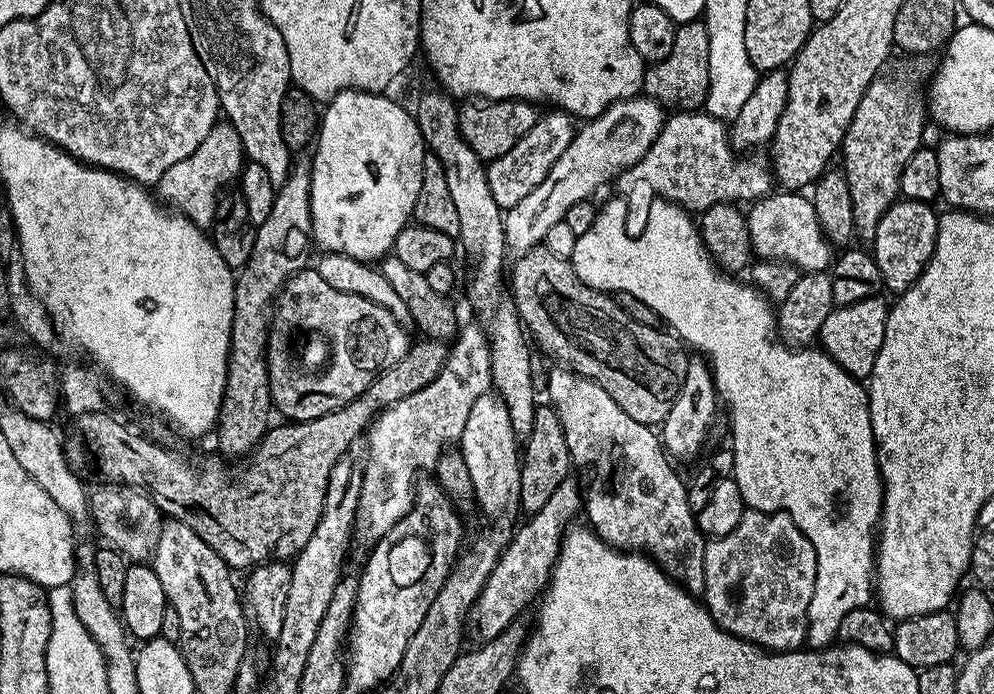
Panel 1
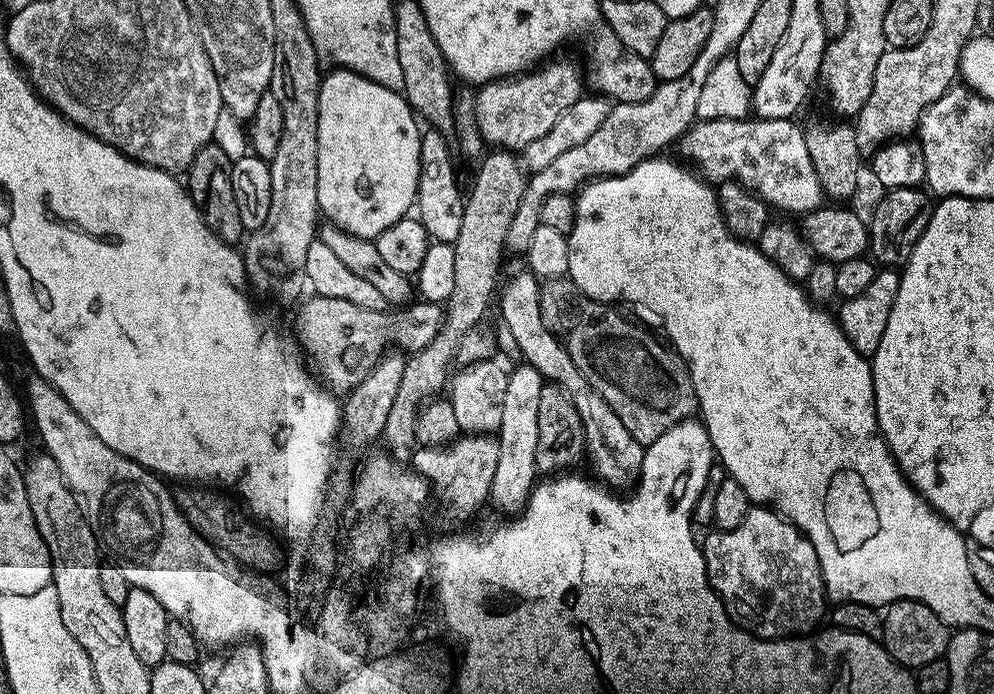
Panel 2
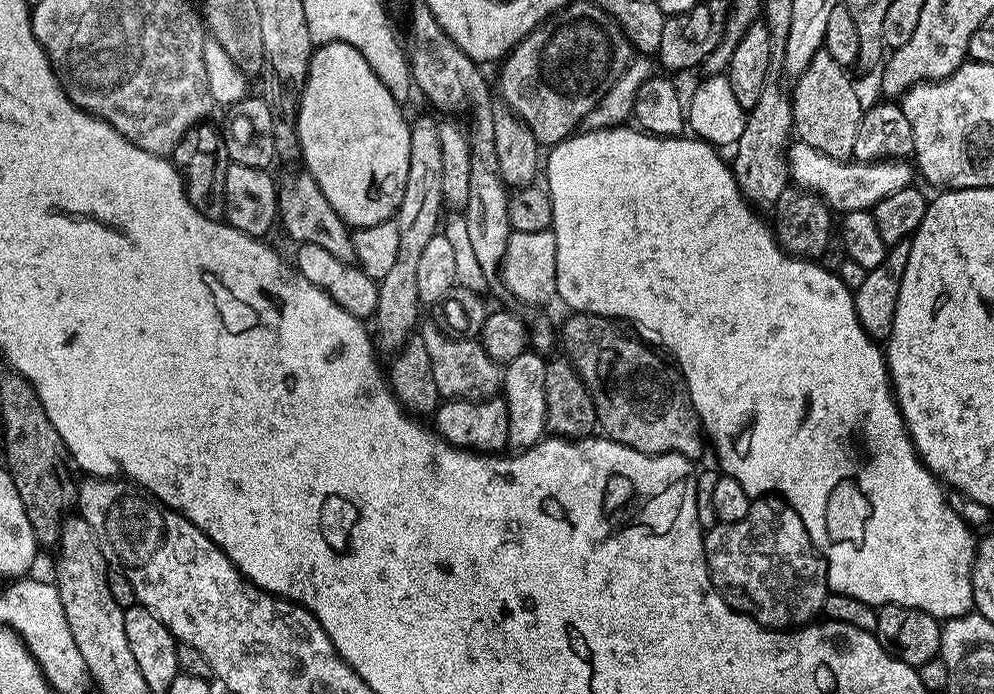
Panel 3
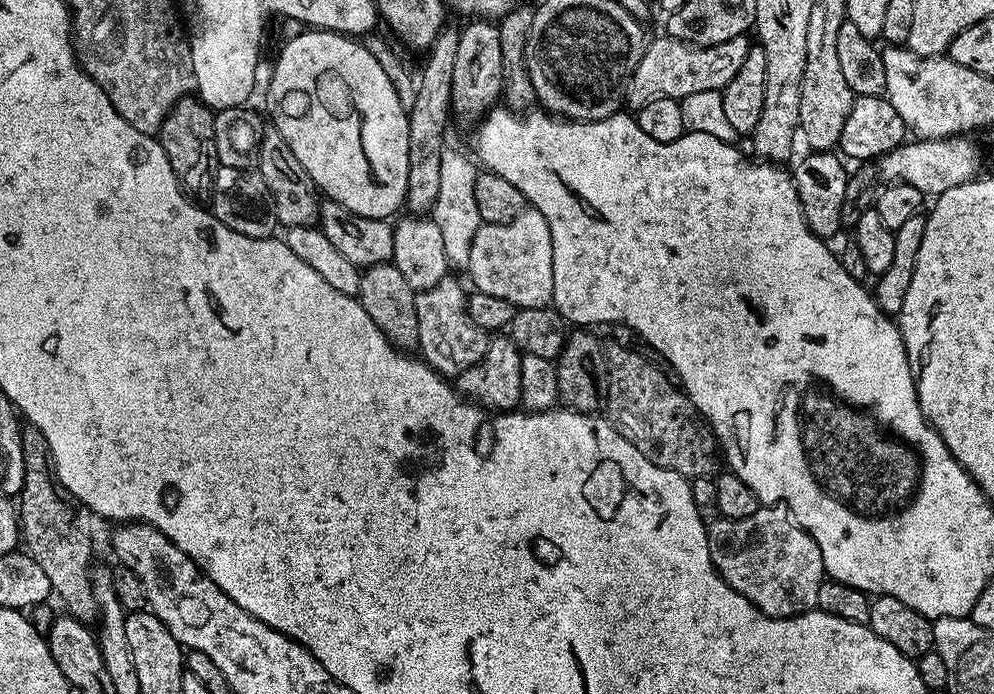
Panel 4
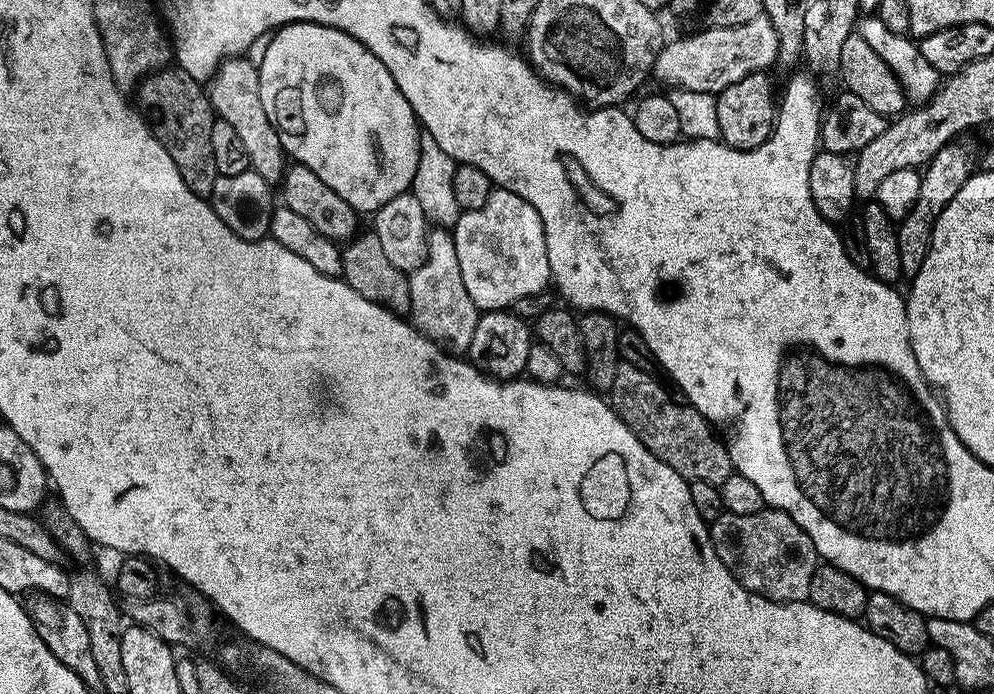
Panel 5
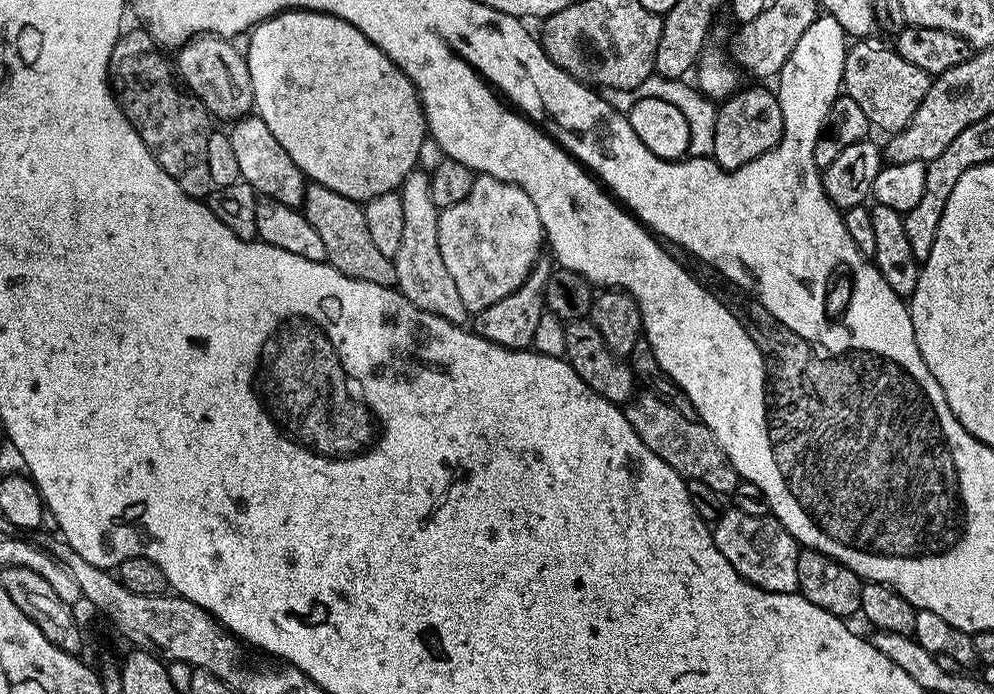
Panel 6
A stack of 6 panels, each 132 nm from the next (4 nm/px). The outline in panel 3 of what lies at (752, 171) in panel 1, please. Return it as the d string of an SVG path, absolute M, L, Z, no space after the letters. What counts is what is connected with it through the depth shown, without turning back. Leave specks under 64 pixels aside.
M799 142L789 143L786 155L791 183L821 196L836 214L875 209L882 198L890 198L890 194L898 194L898 190L906 190L914 184L914 168L907 159L873 160L871 164L862 164L851 159L830 158L822 154L822 150L814 150L814 146Z

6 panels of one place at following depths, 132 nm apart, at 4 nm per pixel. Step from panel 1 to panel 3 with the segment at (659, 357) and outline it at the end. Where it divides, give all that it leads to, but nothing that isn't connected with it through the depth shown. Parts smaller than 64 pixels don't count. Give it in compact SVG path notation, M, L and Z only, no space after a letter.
M578 312L569 317L564 324L564 332L562 328L562 348L564 344L565 350L568 351L565 352L567 359L571 360L582 382L590 390L596 407L596 419L602 432L604 428L603 435L647 456L677 452L687 460L699 461L698 458L703 454L704 448L706 452L706 436L702 431L700 415L692 405L692 395L688 393L684 377L679 371L671 363L663 364L648 349L651 347L647 343L623 336L609 317L595 316L589 312Z

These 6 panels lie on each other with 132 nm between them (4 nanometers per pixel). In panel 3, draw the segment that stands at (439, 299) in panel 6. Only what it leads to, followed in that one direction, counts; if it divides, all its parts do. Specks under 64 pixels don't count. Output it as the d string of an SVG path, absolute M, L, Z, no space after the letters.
M432 324L426 325L425 328L423 325L418 336L430 354L430 367L434 369L434 382L438 382L441 397L478 400L497 395L502 388L502 368L492 360L480 340L449 336L443 328Z

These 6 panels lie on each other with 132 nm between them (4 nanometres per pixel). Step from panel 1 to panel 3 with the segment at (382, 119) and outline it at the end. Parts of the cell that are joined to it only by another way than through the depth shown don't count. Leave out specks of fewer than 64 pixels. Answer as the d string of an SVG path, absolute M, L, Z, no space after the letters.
M330 42L319 45L313 51L310 70L306 78L304 93L300 95L300 109L296 111L296 137L300 139L300 156L304 160L303 167L312 175L314 182L326 194L326 202L334 206L334 210L341 216L349 229L365 228L366 226L378 226L378 222L386 222L393 219L402 202L402 190L406 190L406 170L410 170L410 120L404 117L405 109L390 94L390 90L374 74L370 62L354 46L346 42Z

